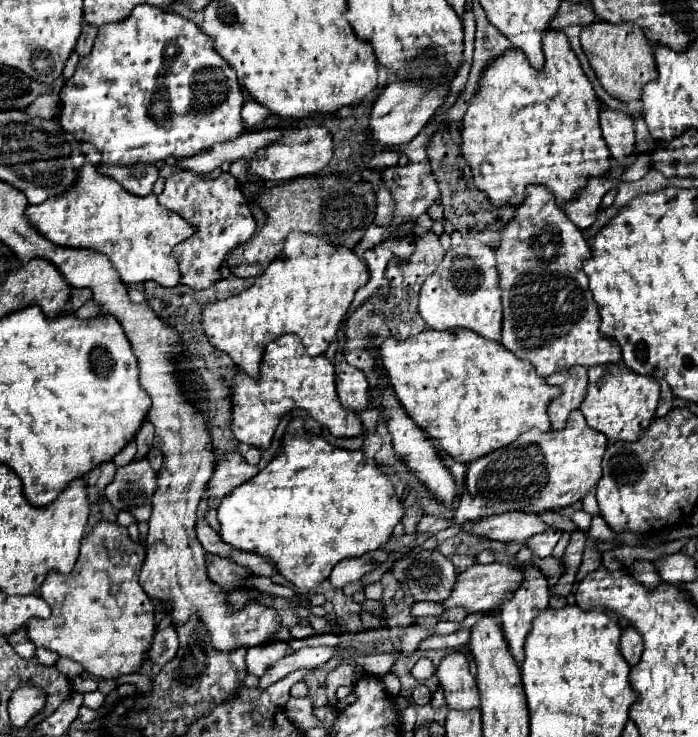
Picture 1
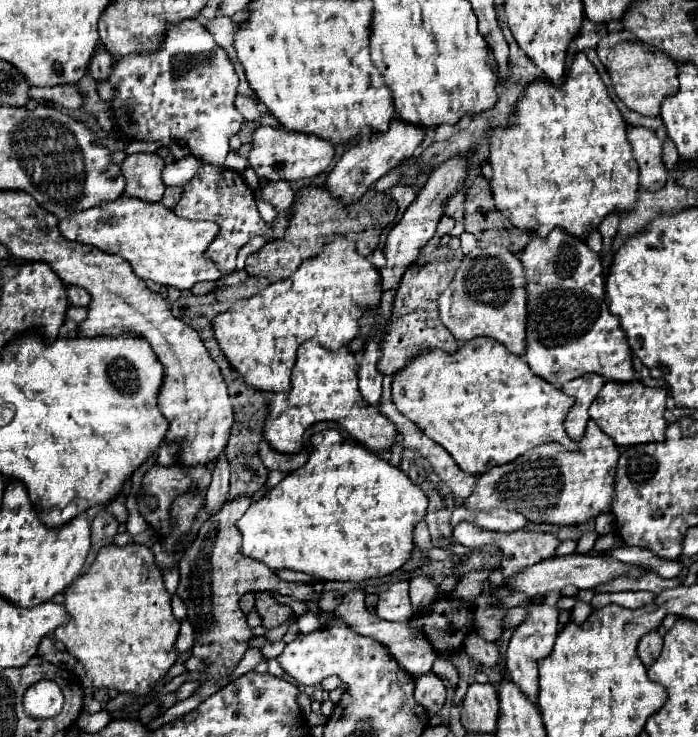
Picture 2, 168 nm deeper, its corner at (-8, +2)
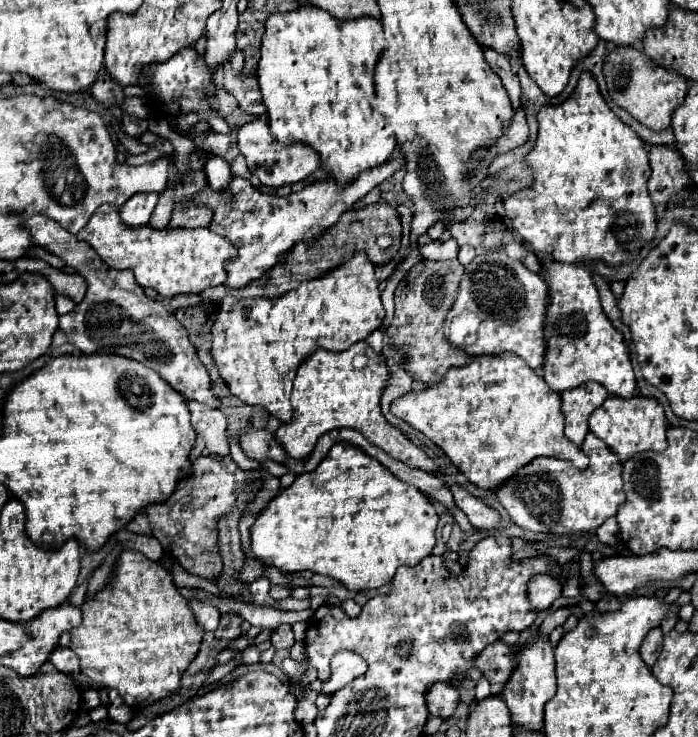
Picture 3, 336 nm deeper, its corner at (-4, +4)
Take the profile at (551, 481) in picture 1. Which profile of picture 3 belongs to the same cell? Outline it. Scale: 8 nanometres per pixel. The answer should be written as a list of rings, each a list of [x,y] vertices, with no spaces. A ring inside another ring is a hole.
[[[588,433],[582,451],[590,459],[590,467],[586,471],[574,469],[570,461],[538,457],[522,467],[518,475],[514,475],[506,485],[502,485],[502,489],[496,491],[500,503],[518,527],[548,535],[592,533],[606,519],[618,513],[626,501],[620,459],[610,449],[606,449],[606,445],[594,437],[594,433]]]

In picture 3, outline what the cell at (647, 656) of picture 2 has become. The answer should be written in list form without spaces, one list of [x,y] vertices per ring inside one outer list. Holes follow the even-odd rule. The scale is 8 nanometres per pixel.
[[[654,627],[648,631],[648,635],[644,637],[644,641],[640,645],[640,655],[648,667],[652,667],[656,663],[660,649],[662,649],[662,631],[660,631],[660,627]]]

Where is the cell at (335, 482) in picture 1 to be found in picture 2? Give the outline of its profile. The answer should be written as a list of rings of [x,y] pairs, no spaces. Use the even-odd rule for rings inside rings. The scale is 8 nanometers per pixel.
[[[336,429],[326,431],[326,437],[316,433],[310,441],[312,451],[306,465],[288,473],[262,499],[252,503],[236,523],[242,535],[242,553],[266,563],[270,569],[302,571],[328,581],[358,583],[400,569],[414,549],[412,529],[424,519],[428,505],[426,493],[414,485],[404,471],[380,459],[366,447],[344,441]]]

